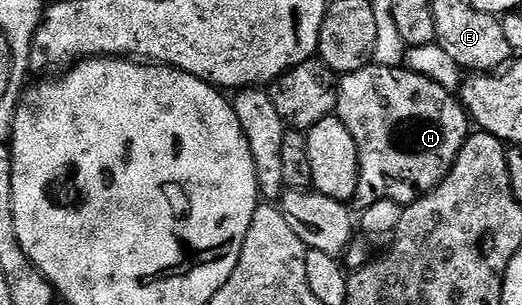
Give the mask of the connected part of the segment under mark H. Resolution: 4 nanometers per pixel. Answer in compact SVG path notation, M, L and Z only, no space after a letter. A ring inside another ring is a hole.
M372 63L363 70L355 70L355 74L340 77L335 115L345 123L347 130L351 130L351 138L355 138L359 158L355 197L358 209L380 200L394 200L404 206L426 196L432 188L439 186L439 182L443 182L443 178L447 178L471 131L469 113L461 107L460 99L454 93L439 86L439 82L423 74L415 74L404 66L385 67Z

